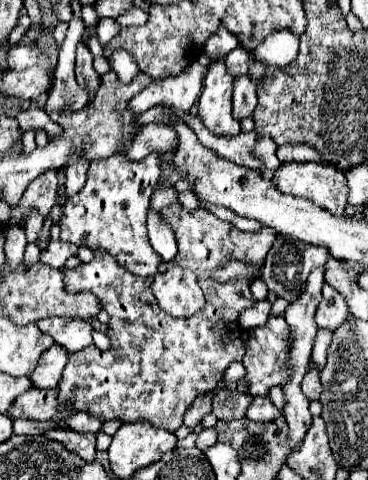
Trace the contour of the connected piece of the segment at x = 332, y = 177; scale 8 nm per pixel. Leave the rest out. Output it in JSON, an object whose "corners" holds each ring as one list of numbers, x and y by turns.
{"corners":[[284,163,284,169,280,169,280,173,276,175,276,187,286,195,310,199,318,207,330,211,332,215,346,215,348,185,346,185,346,173,338,167,322,163]]}

